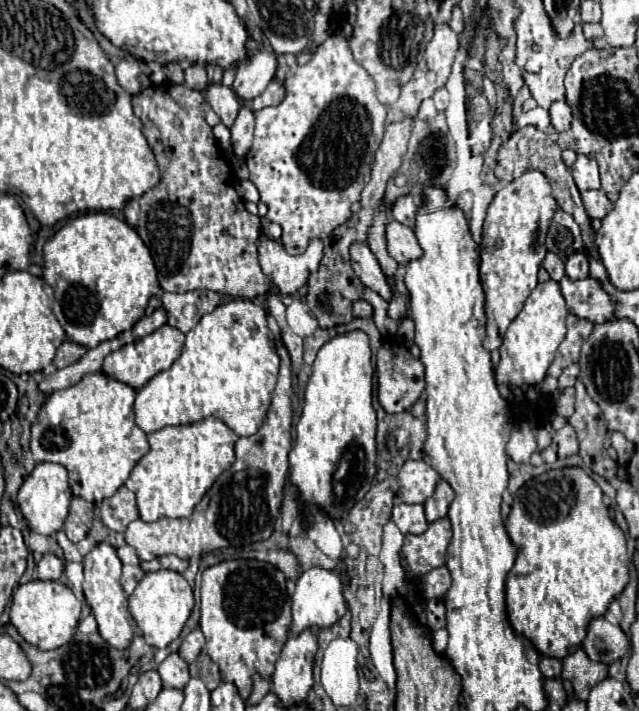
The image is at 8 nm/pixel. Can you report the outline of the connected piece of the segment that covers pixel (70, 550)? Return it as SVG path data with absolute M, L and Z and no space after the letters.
M63 530L57 532L55 540L57 540L57 544L63 548L63 552L65 552L65 560L67 560L67 562L81 562L81 560L83 560L83 556L81 556L79 550L77 550L77 546L65 536Z

